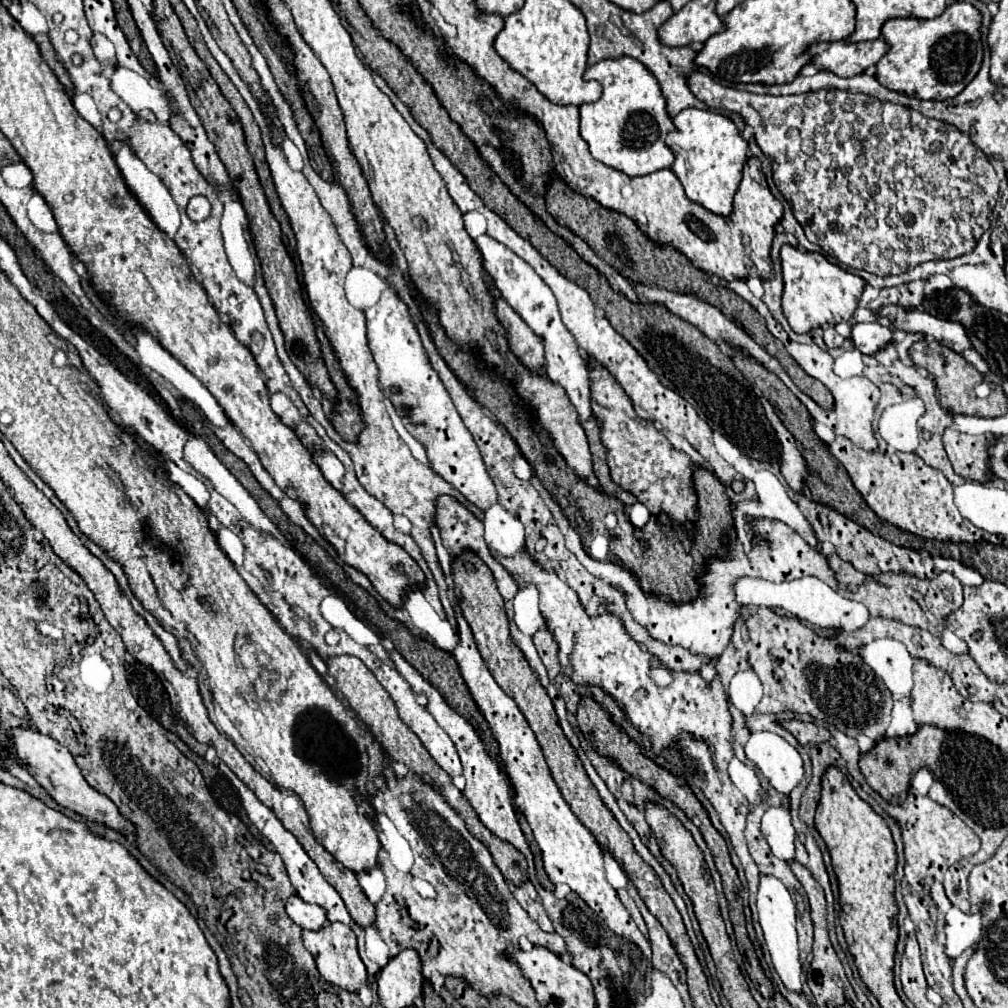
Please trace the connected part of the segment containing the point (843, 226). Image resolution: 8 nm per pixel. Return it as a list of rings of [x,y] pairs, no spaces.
[[[690,72],[686,76],[686,82],[688,82],[690,92],[700,102],[704,102],[708,108],[722,108],[722,110],[738,112],[746,120],[746,124],[750,124],[754,128],[754,136],[756,136],[760,150],[772,160],[774,184],[778,186],[782,196],[790,202],[794,218],[804,228],[806,238],[810,242],[818,244],[828,256],[836,258],[840,264],[852,266],[858,270],[866,270],[876,276],[902,274],[922,262],[928,262],[928,260],[952,260],[962,254],[968,254],[976,246],[978,238],[984,234],[984,228],[978,224],[978,220],[990,220],[992,204],[996,202],[996,196],[998,196],[998,178],[996,178],[996,172],[994,172],[992,164],[988,162],[986,154],[980,148],[976,148],[972,144],[970,136],[960,132],[956,126],[946,124],[942,120],[926,118],[922,112],[910,110],[908,106],[892,104],[886,100],[878,100],[874,96],[854,94],[854,92],[846,92],[846,90],[816,90],[816,92],[806,92],[806,94],[796,94],[796,96],[762,96],[762,94],[750,94],[750,92],[736,90],[736,88],[720,86],[718,82],[714,82],[710,76],[706,76],[702,72]]]

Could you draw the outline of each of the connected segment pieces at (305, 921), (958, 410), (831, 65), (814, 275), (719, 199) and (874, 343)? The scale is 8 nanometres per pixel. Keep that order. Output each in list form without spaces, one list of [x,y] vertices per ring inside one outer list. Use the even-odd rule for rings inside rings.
[[[292,894],[286,900],[286,914],[300,926],[306,930],[318,930],[324,926],[326,922],[326,912],[322,908],[318,908],[316,904],[308,904],[304,902],[300,896]]]
[[[922,340],[918,344],[914,344],[910,348],[910,358],[916,366],[926,368],[928,374],[932,374],[934,382],[936,382],[936,390],[940,396],[940,406],[948,412],[954,414],[966,414],[966,416],[980,416],[980,418],[988,418],[988,416],[1004,416],[1006,414],[1006,394],[1000,386],[992,384],[992,392],[988,398],[972,398],[974,394],[974,386],[982,382],[982,374],[976,372],[972,366],[968,366],[964,362],[964,358],[960,354],[956,354],[954,350],[938,344],[936,340]]]
[[[878,38],[872,42],[836,40],[836,42],[814,44],[814,48],[810,48],[810,54],[812,54],[812,64],[822,66],[824,70],[834,72],[836,76],[850,78],[878,64],[878,60],[888,50],[890,46],[884,38]]]
[[[790,244],[782,246],[780,258],[784,276],[782,312],[794,332],[804,334],[828,322],[836,324],[842,320],[850,320],[866,284],[860,276],[854,276],[838,268],[836,264],[830,264],[820,252],[804,252]]]
[[[688,108],[688,110],[682,110],[678,116],[674,116],[674,130],[666,136],[666,144],[672,150],[672,154],[676,156],[676,160],[672,164],[672,172],[682,182],[686,196],[692,202],[708,208],[714,214],[730,216],[732,198],[734,198],[734,194],[742,182],[742,168],[744,168],[744,162],[748,158],[748,142],[742,138],[738,126],[728,116],[722,116],[714,110]]]
[[[860,322],[852,326],[852,344],[862,354],[874,354],[880,348],[884,348],[892,338],[892,330],[888,326],[882,326],[878,322]]]

